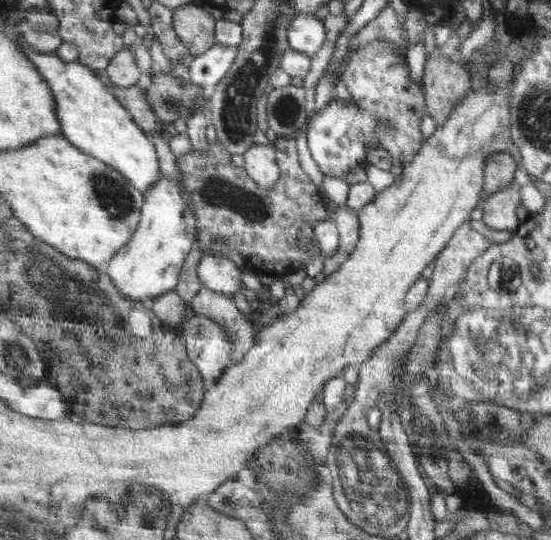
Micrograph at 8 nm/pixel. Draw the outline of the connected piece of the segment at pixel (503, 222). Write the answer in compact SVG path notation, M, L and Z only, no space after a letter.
M512 181L503 191L487 197L482 203L482 220L495 230L514 231L521 226L521 221L516 213L519 205L520 190L519 183Z

